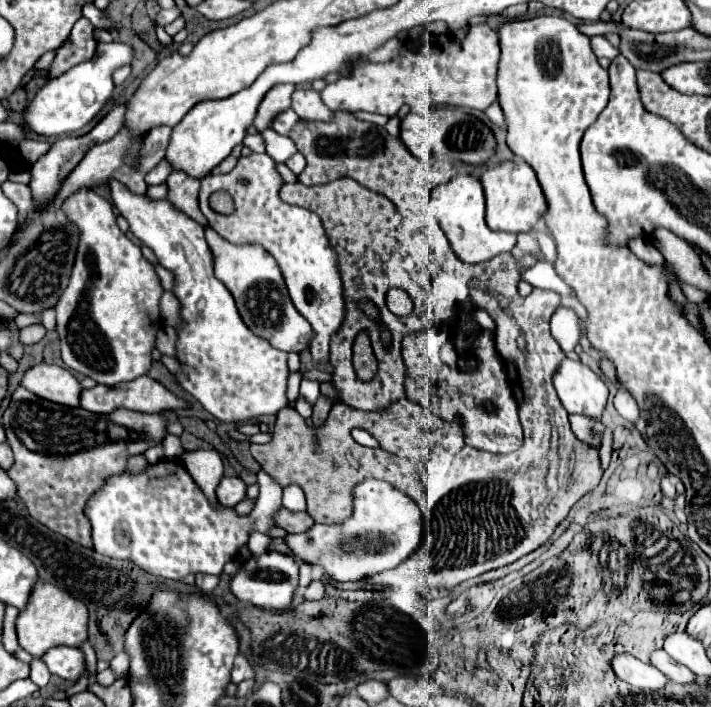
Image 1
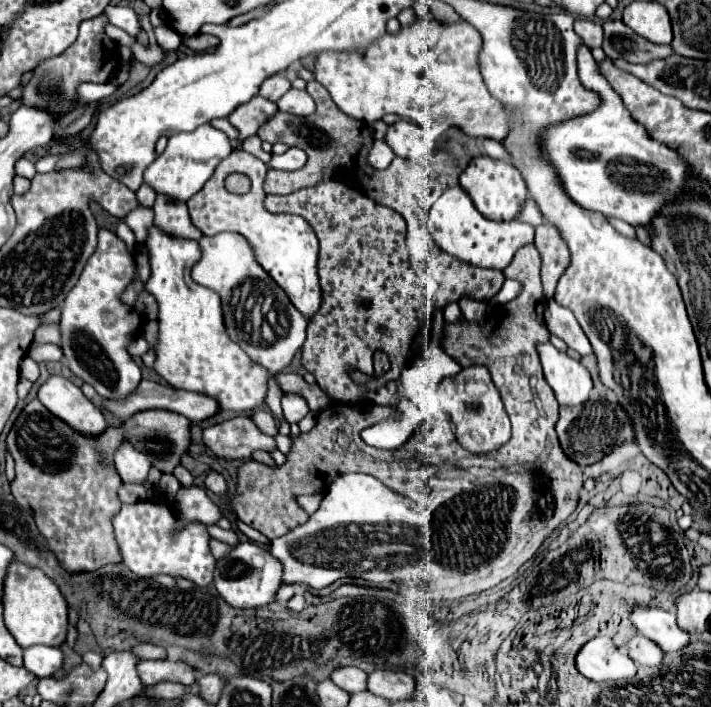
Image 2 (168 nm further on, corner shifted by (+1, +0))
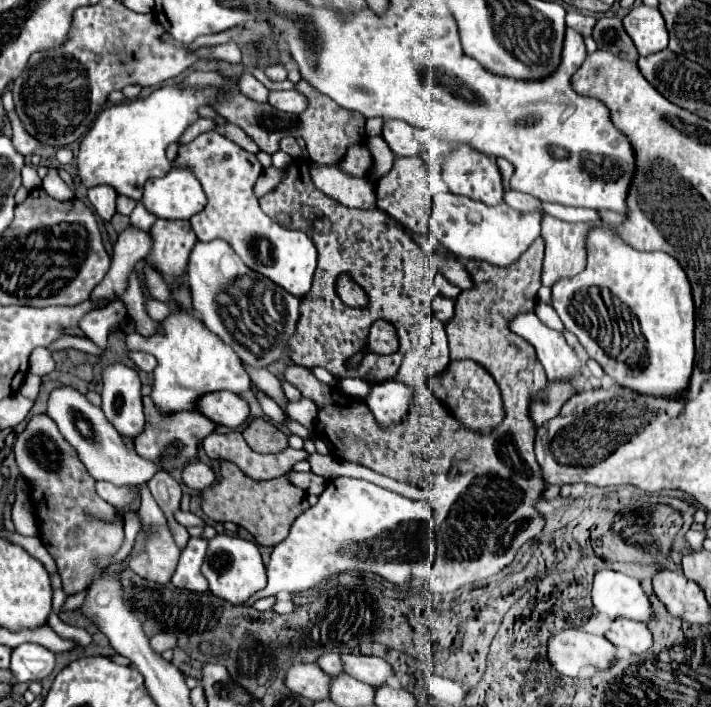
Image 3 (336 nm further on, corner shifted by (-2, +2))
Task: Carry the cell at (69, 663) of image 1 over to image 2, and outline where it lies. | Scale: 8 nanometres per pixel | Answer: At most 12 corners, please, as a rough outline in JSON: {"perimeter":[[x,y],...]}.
{"perimeter":[[51,646],[25,650],[23,666],[37,678],[63,666],[63,652]]}

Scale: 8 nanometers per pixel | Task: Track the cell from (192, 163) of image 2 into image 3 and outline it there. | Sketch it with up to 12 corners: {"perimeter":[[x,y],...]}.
{"perimeter":[[186,168],[146,182],[144,208],[190,220],[206,194]]}

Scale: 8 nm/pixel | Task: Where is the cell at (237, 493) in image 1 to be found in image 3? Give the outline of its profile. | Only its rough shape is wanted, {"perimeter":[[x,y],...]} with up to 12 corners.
{"perimeter":[[204,462],[184,468],[182,480],[188,488],[204,490],[216,476]]}

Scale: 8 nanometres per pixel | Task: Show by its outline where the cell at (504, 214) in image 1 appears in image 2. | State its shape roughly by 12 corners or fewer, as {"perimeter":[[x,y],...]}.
{"perimeter":[[477,156],[459,176],[489,220],[515,220],[527,200],[521,172]]}

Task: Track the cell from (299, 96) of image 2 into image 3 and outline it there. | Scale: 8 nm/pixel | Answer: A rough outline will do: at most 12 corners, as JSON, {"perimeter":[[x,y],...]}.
{"perimeter":[[270,92],[268,104],[288,114],[306,110],[300,92]]}

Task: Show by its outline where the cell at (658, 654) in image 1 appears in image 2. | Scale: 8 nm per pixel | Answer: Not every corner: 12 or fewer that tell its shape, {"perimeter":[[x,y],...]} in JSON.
{"perimeter":[[649,638],[627,644],[629,658],[641,666],[661,668],[663,652]]}

